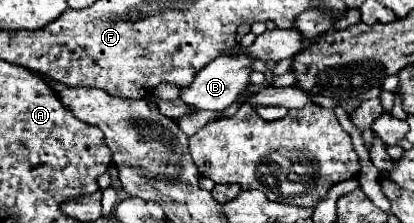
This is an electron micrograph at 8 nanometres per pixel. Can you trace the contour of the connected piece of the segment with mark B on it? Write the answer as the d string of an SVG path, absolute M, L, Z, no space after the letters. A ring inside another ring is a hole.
M217 56L213 62L209 62L205 68L201 68L193 82L185 88L179 88L179 98L191 108L189 114L199 112L199 110L211 110L211 112L219 112L229 108L237 94L241 94L245 90L245 86L249 86L249 74L251 74L251 58L245 56Z

